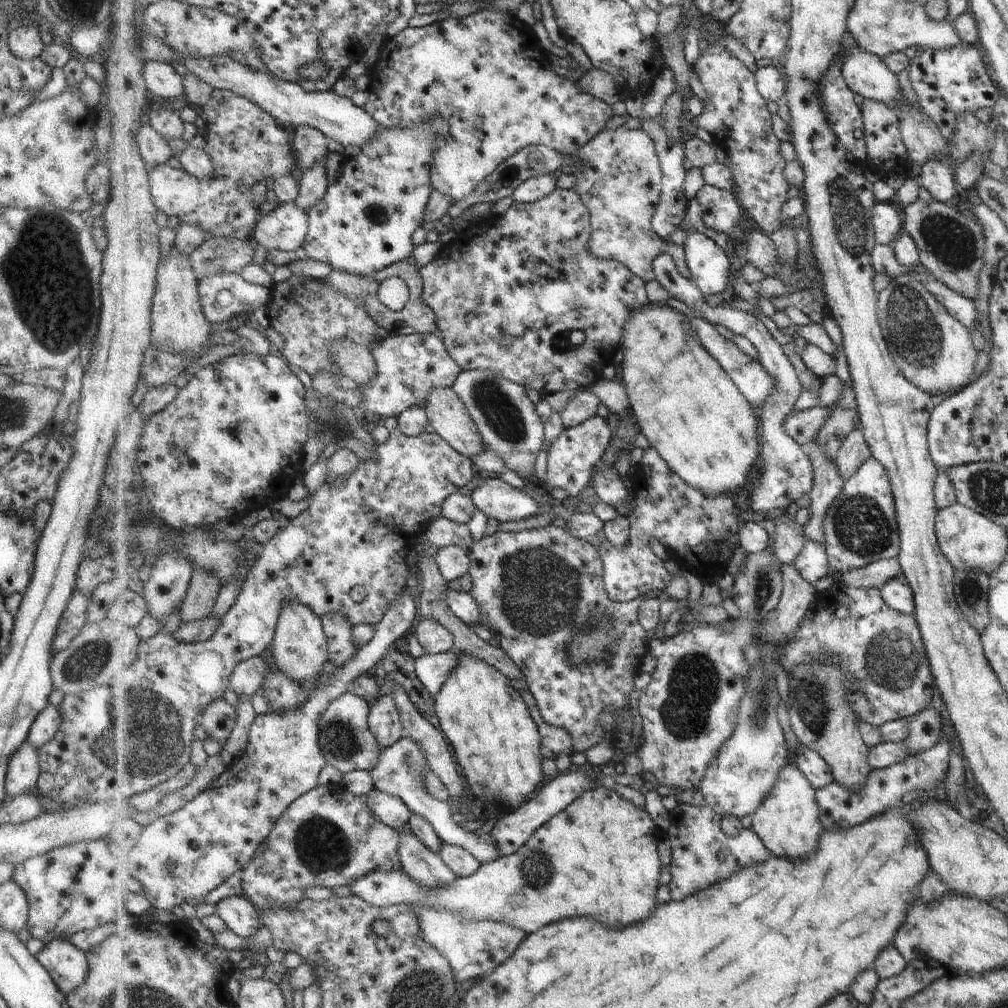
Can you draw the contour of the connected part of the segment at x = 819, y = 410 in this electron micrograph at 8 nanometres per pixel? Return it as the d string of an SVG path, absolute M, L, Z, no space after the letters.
M817 406L805 411L793 410L783 428L798 444L807 446L811 440L818 438L819 430L827 424L833 414L833 407Z

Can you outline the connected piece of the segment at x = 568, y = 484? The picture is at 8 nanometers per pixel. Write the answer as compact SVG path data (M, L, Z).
M593 416L580 426L565 429L548 449L548 477L546 487L562 488L567 496L578 497L592 482L592 473L600 458L605 454L609 442L613 440L613 430L609 422L601 416Z

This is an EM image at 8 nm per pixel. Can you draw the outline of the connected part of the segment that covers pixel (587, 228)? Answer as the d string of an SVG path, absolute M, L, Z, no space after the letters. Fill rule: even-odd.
M557 188L553 194L549 194L543 200L530 204L515 201L501 216L491 215L475 226L463 229L456 228L454 239L443 245L433 262L421 268L421 275L424 279L423 300L435 310L438 317L438 334L446 342L450 354L463 371L491 370L491 372L495 372L495 375L499 374L499 376L506 377L513 384L523 386L526 390L537 391L541 398L563 390L575 390L577 392L581 389L591 388L595 382L603 379L603 368L615 365L613 360L615 360L617 350L622 346L627 320L631 320L634 312L639 312L641 308L647 308L651 301L647 298L647 290L645 290L647 282L631 272L625 264L621 264L617 260L591 256L589 252L591 232L593 230L590 209L587 208L583 198L573 188L569 190ZM575 330L582 331L586 336L585 341L580 346L571 344L571 340L569 340L569 334ZM507 336L509 338L513 336L513 344L509 344L509 346L501 344L503 338L507 338Z

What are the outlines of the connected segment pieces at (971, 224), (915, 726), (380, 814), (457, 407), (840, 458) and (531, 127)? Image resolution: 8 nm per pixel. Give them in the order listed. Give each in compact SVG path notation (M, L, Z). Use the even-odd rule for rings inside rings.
M918 199L901 210L905 221L903 231L913 240L917 248L918 263L923 265L941 285L973 301L973 298L977 296L977 274L981 268L981 258L983 258L983 236L981 236L978 223L966 212L957 211L952 204L939 204L935 201L926 204Z
M924 709L907 718L907 740L903 744L909 754L915 754L931 748L939 740L939 732L942 732L940 717L935 710Z
M375 788L365 796L365 800L367 800L367 806L375 814L375 817L394 830L399 831L410 822L412 812L409 810L409 806L397 796Z
M452 387L431 388L424 410L434 432L463 456L475 458L485 450L477 424Z
M855 428L849 437L843 442L839 450L835 464L839 468L841 478L847 482L859 471L859 468L872 458L869 444L865 439L865 432L862 428Z
M480 7L477 11L464 18L440 21L421 28L407 27L403 31L391 38L386 38L382 46L382 55L380 59L370 68L368 72L370 83L366 88L367 100L363 108L374 120L386 128L391 126L412 126L417 124L423 118L433 118L437 114L441 114L449 128L451 128L451 136L447 140L447 144L443 148L439 148L439 152L435 155L435 164L432 177L432 185L434 190L439 190L443 196L447 196L453 203L464 200L473 192L487 176L491 176L505 160L511 159L511 156L523 151L531 144L541 144L545 151L552 157L557 154L575 155L585 144L594 140L607 126L607 122L613 118L613 108L603 100L596 98L591 93L585 93L579 88L578 84L573 80L567 80L559 74L555 74L551 65L548 52L538 47L536 40L526 29L523 24L517 20L516 15L507 12L497 12L489 7Z

